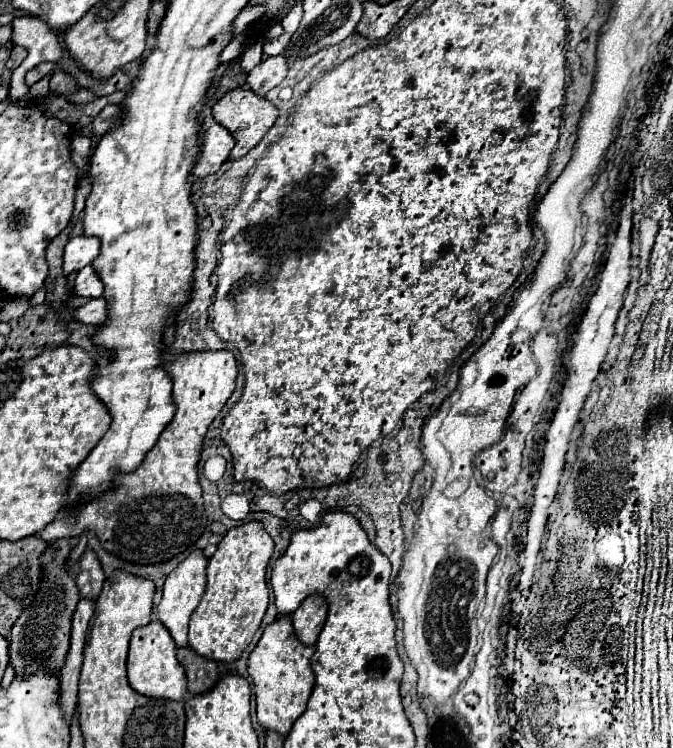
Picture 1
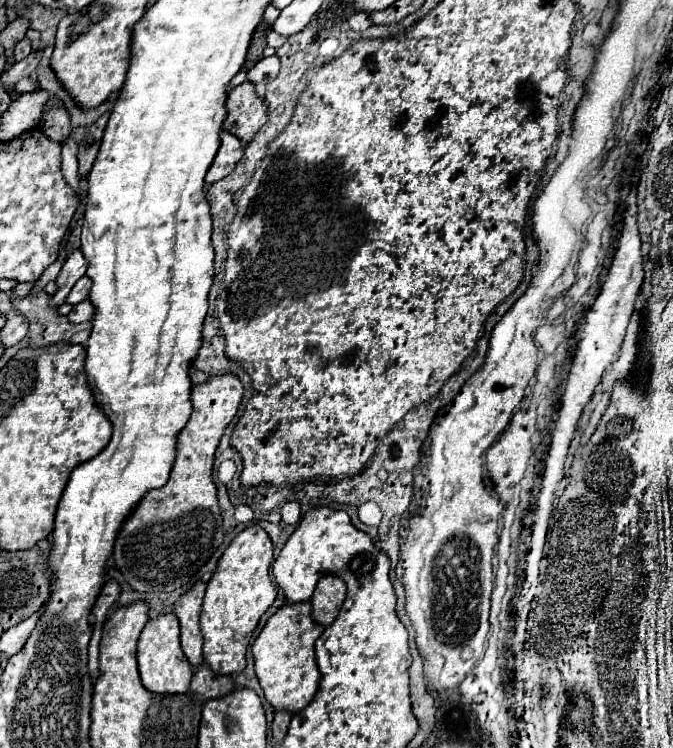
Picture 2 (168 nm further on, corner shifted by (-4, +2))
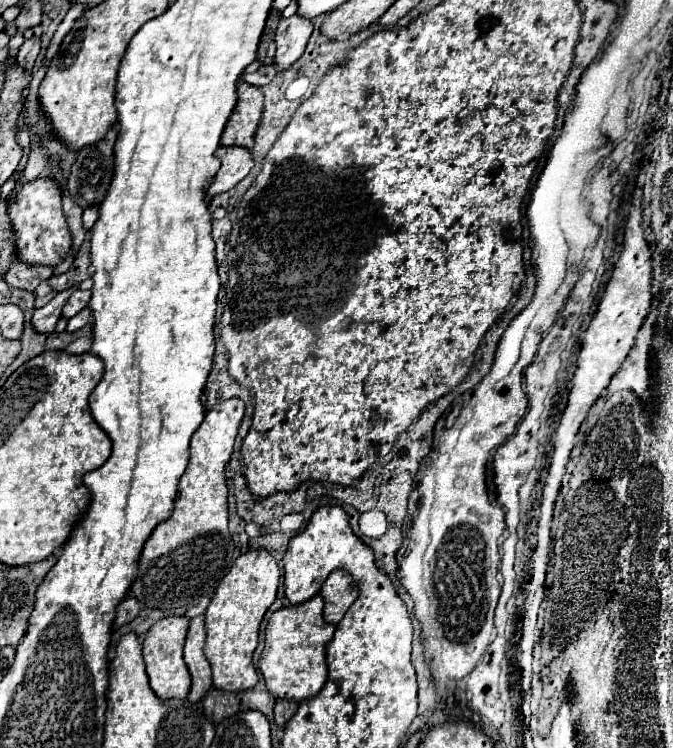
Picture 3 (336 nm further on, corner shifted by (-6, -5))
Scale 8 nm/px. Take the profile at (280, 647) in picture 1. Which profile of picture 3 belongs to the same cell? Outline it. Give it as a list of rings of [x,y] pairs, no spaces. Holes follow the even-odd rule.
[[[316,594],[302,604],[280,608],[270,616],[270,622],[266,626],[266,646],[260,658],[260,672],[272,696],[302,702],[316,696],[328,680],[324,652],[328,640],[334,636],[336,626],[324,620],[322,608],[324,600],[320,594]]]

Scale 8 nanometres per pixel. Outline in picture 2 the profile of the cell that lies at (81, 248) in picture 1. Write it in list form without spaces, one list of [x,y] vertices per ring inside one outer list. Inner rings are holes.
[[[74,249],[74,251],[70,253],[70,257],[66,259],[66,263],[62,265],[62,271],[58,273],[58,279],[56,279],[58,291],[56,291],[54,297],[52,297],[52,305],[54,305],[54,307],[58,307],[58,305],[64,303],[64,299],[66,299],[68,293],[70,293],[70,289],[72,289],[74,283],[86,273],[86,269],[88,269],[88,261],[84,259],[84,255],[82,255],[80,249]]]

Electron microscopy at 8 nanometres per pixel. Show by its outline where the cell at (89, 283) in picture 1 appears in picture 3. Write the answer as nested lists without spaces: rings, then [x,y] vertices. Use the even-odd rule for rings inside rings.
[[[80,288],[74,290],[72,296],[68,298],[68,302],[66,302],[64,308],[62,308],[62,316],[64,316],[64,318],[72,318],[72,316],[76,316],[82,308],[86,308],[90,296],[92,296],[90,290],[80,290]]]

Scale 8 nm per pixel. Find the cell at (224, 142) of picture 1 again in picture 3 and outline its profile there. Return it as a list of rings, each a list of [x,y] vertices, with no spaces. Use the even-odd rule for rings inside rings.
[[[220,146],[216,150],[216,156],[220,158],[222,166],[206,190],[208,196],[216,196],[234,188],[242,178],[246,178],[246,174],[250,172],[254,164],[250,150],[240,148],[240,146]]]

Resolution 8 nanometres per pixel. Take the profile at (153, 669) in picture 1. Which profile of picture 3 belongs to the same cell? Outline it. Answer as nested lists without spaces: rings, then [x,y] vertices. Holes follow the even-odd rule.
[[[186,616],[162,618],[148,630],[148,634],[144,638],[142,650],[144,650],[144,662],[146,662],[150,686],[162,700],[186,698],[190,692],[190,672],[182,658],[182,648],[184,648],[188,626],[190,626],[190,618],[186,618]]]

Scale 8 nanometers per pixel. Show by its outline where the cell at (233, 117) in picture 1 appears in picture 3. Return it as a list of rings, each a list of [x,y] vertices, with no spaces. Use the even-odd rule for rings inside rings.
[[[242,80],[238,84],[236,108],[230,114],[230,120],[226,122],[226,130],[220,138],[220,144],[252,148],[254,132],[256,132],[258,120],[262,116],[262,106],[264,106],[264,96],[262,96],[260,88]]]

